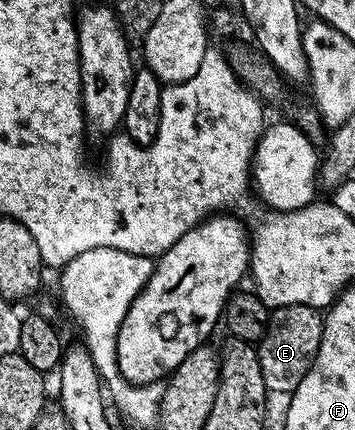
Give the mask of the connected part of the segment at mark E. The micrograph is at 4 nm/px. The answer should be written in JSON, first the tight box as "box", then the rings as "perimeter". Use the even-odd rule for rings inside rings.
{"box":[256,304,323,394],"perimeter":[[[296,304],[272,309],[269,325],[256,345],[263,382],[270,393],[291,394],[303,382],[303,374],[313,364],[323,334],[323,316],[318,309]]]}

